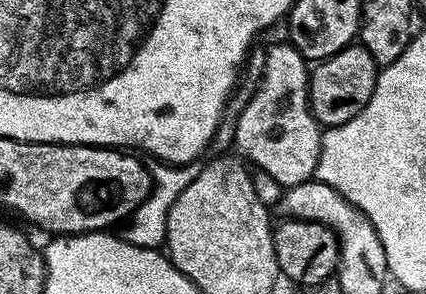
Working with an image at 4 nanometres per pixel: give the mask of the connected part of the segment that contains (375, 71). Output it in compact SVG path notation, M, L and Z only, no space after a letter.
M364 40L349 43L332 58L320 62L315 70L310 82L310 94L314 99L315 113L329 126L345 126L354 124L354 120L362 120L362 116L372 110L374 91L383 87L386 81L385 62Z

